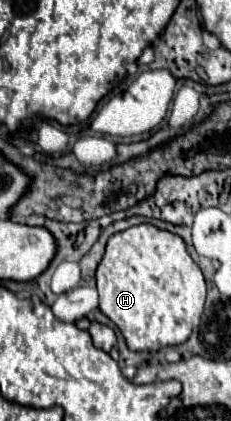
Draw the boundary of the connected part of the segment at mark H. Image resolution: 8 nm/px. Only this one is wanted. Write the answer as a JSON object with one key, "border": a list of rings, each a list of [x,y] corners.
{"border":[[[150,223],[134,225],[126,231],[114,233],[108,239],[104,257],[96,269],[96,283],[100,293],[100,311],[124,333],[130,351],[158,351],[160,347],[184,343],[194,327],[198,327],[200,315],[204,311],[204,275],[186,251],[182,237],[162,231]]]}

